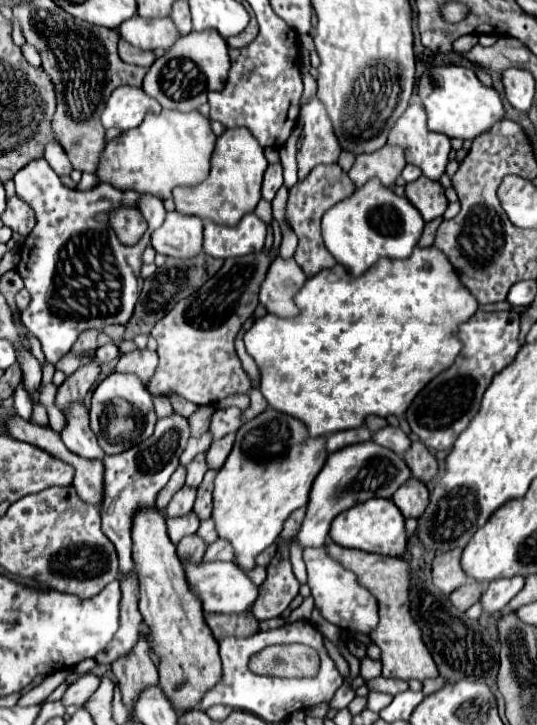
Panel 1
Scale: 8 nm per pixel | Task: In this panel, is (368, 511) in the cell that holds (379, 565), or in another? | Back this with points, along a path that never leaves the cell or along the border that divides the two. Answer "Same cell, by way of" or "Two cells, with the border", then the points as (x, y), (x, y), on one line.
Two cells, with the border (328, 540), (334, 541), (334, 543), (337, 543), (338, 545), (340, 545), (340, 547), (359, 549), (360, 551), (365, 551), (366, 553), (401, 558)

